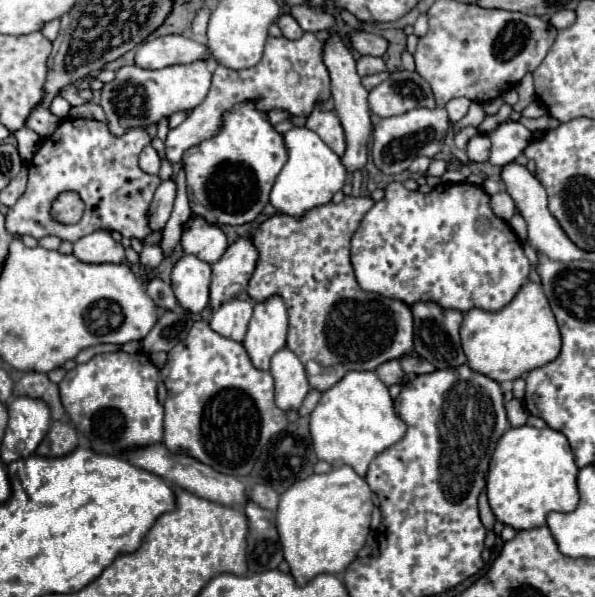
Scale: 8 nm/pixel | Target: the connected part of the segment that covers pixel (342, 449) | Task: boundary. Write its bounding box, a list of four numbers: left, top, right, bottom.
[311,372,405,476]

